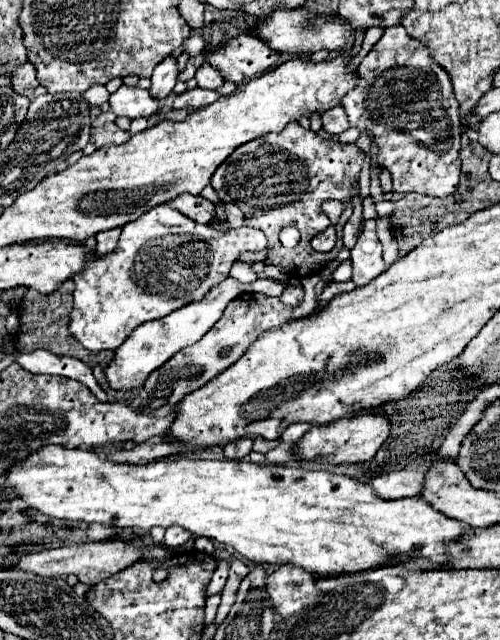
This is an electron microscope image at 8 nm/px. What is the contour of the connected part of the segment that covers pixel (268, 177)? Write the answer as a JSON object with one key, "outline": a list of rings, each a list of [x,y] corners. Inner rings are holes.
{"outline":[[[293,120],[283,132],[263,134],[257,140],[237,148],[237,152],[233,152],[233,156],[229,156],[229,160],[217,168],[211,178],[211,186],[215,188],[219,200],[233,202],[243,208],[245,226],[265,232],[269,240],[269,252],[263,260],[265,264],[279,266],[291,276],[309,276],[325,268],[327,262],[331,262],[339,250],[343,250],[343,224],[349,220],[351,208],[345,208],[335,224],[337,244],[331,252],[315,252],[309,240],[317,232],[331,226],[327,214],[321,210],[321,202],[329,198],[349,200],[351,180],[357,180],[363,158],[365,154],[357,148],[357,144],[325,140]],[[285,226],[295,226],[303,234],[293,250],[283,248],[279,242],[279,232]]]}

